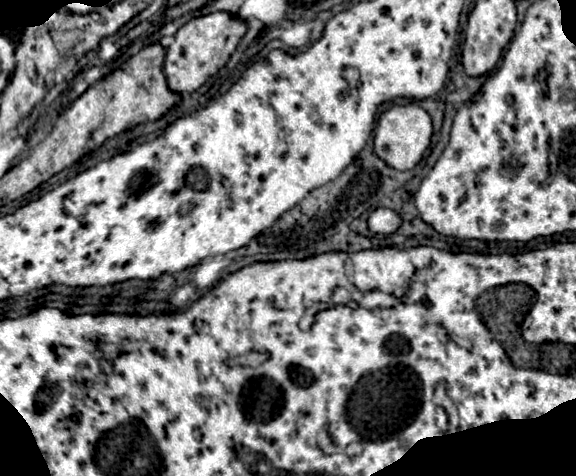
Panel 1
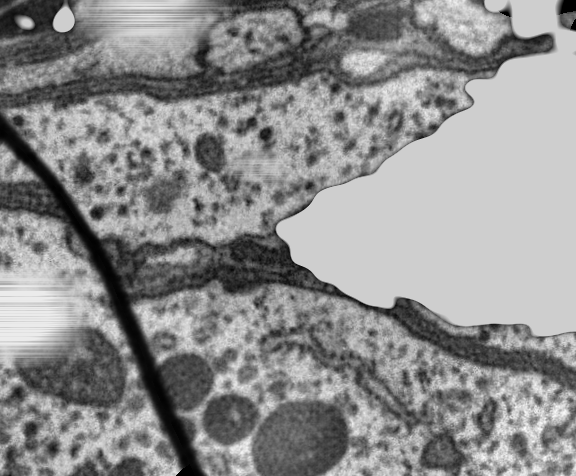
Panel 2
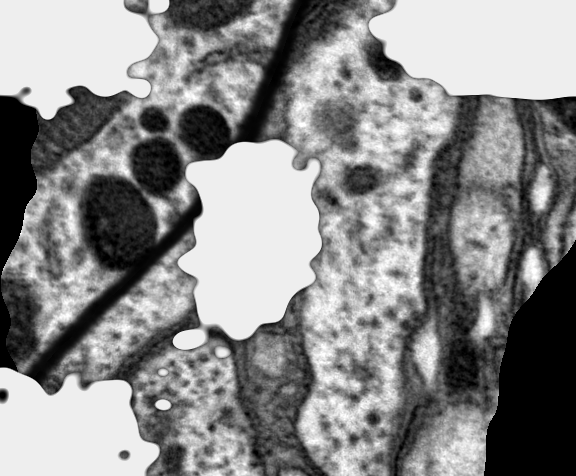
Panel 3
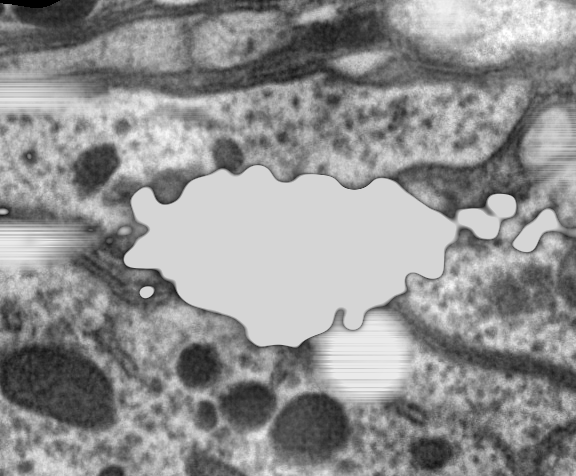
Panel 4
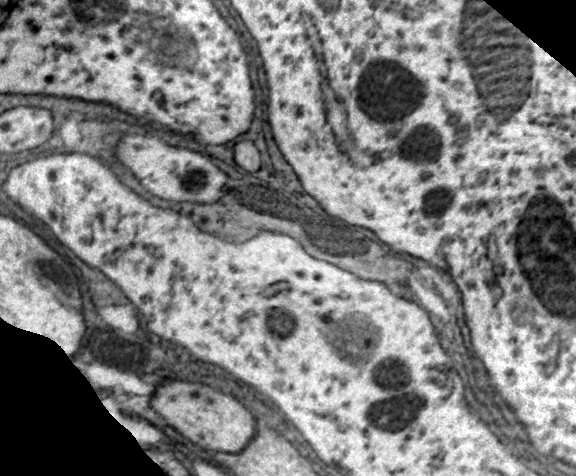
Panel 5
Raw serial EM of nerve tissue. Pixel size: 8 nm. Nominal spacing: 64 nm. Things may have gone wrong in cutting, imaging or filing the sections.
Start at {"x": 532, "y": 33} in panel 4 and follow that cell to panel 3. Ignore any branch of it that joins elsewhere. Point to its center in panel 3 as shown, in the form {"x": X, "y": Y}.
{"x": 453, "y": 466}

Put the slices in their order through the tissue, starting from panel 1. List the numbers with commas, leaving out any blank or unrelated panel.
1, 2, 3, 4, 5

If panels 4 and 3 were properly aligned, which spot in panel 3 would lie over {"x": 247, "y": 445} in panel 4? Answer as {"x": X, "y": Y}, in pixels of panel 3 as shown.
{"x": 117, "y": 153}

